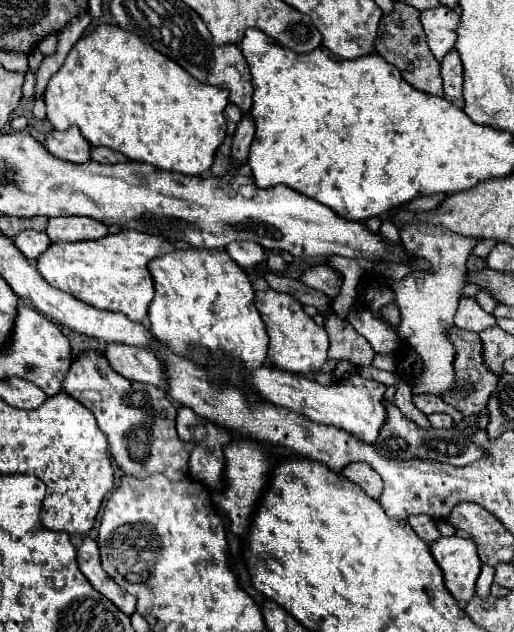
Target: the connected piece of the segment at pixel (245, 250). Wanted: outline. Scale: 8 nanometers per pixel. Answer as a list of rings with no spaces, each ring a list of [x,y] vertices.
[[[233,241],[231,245],[227,245],[227,253],[243,269],[251,269],[265,259],[263,247],[253,241]]]

